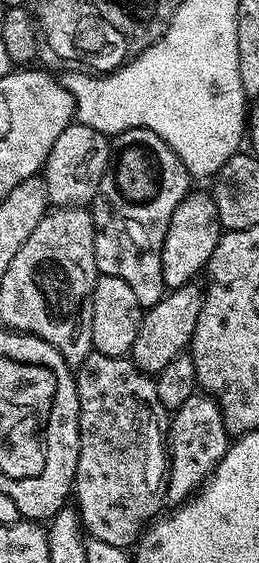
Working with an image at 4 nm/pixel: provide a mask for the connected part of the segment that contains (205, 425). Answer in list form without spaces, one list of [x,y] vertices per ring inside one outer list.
[[[197,394],[186,398],[182,406],[171,413],[166,428],[166,500],[169,505],[179,506],[189,496],[196,495],[204,481],[222,462],[228,452],[230,437],[222,410],[207,394]]]

